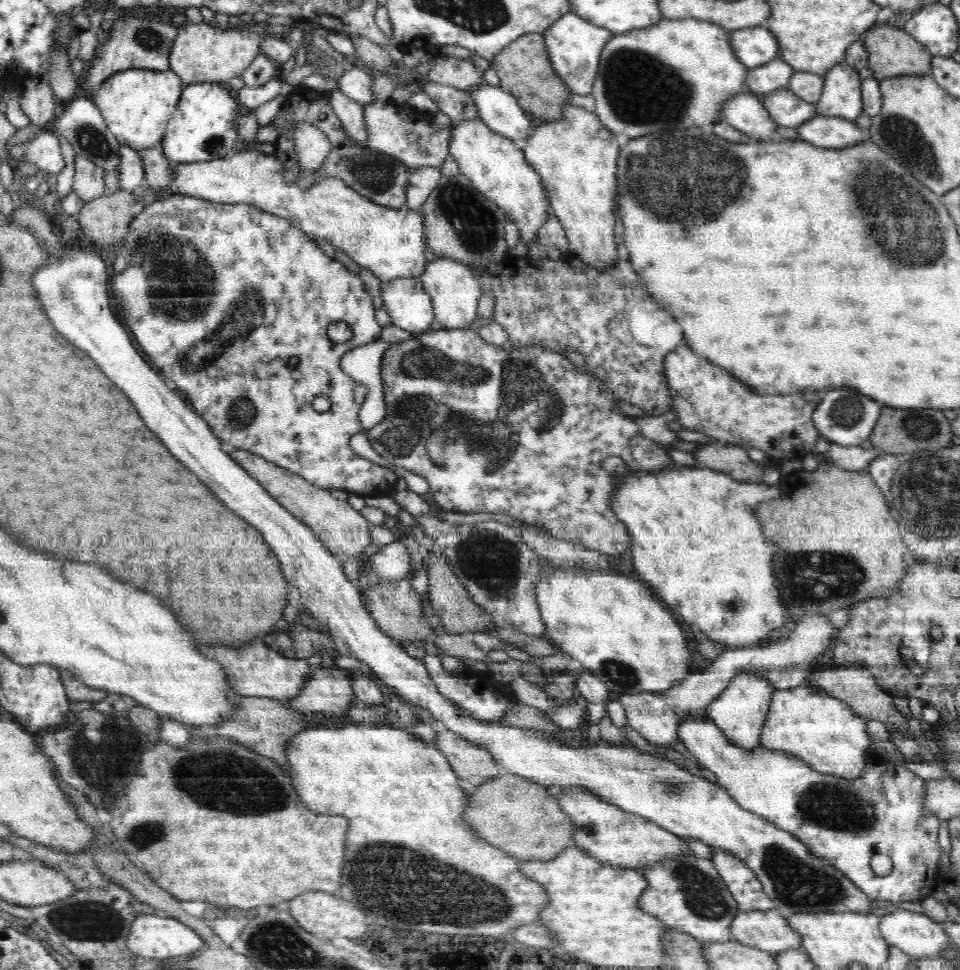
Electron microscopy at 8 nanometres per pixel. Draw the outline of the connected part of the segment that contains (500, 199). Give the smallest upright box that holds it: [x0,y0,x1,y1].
[449,119,552,242]

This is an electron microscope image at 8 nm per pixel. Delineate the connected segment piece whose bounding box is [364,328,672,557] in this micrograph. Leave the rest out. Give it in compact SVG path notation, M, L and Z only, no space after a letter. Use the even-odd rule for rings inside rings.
M442 328L430 333L422 332L415 338L400 343L392 343L387 348L382 357L381 379L386 391L387 416L376 426L367 429L364 434L367 435L374 450L388 462L388 465L406 469L425 478L431 493L439 498L440 506L445 511L507 514L514 520L523 521L528 525L548 531L554 538L576 543L576 545L584 546L589 550L596 550L604 555L617 557L631 550L631 535L627 526L616 518L610 508L610 496L616 490L616 486L614 486L614 480L598 466L600 460L608 458L608 456L620 456L628 468L632 468L632 470L648 468L650 472L663 471L664 468L672 466L670 456L666 454L662 444L656 446L655 440L648 440L638 432L638 426L634 426L630 420L626 420L622 416L622 412L614 406L614 395L611 392L606 392L606 386L600 384L600 378L578 372L565 355L558 351L542 348L542 346L530 344L524 348L504 348L504 346L486 342L480 334L476 334L468 328ZM510 464L514 466L514 472L504 472L502 468L510 468Z

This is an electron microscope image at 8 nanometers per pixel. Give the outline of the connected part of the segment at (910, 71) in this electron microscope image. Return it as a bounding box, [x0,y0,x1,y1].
[861,23,933,81]

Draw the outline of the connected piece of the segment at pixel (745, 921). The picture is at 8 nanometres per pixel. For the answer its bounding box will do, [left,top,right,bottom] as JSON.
[731,908,802,954]

